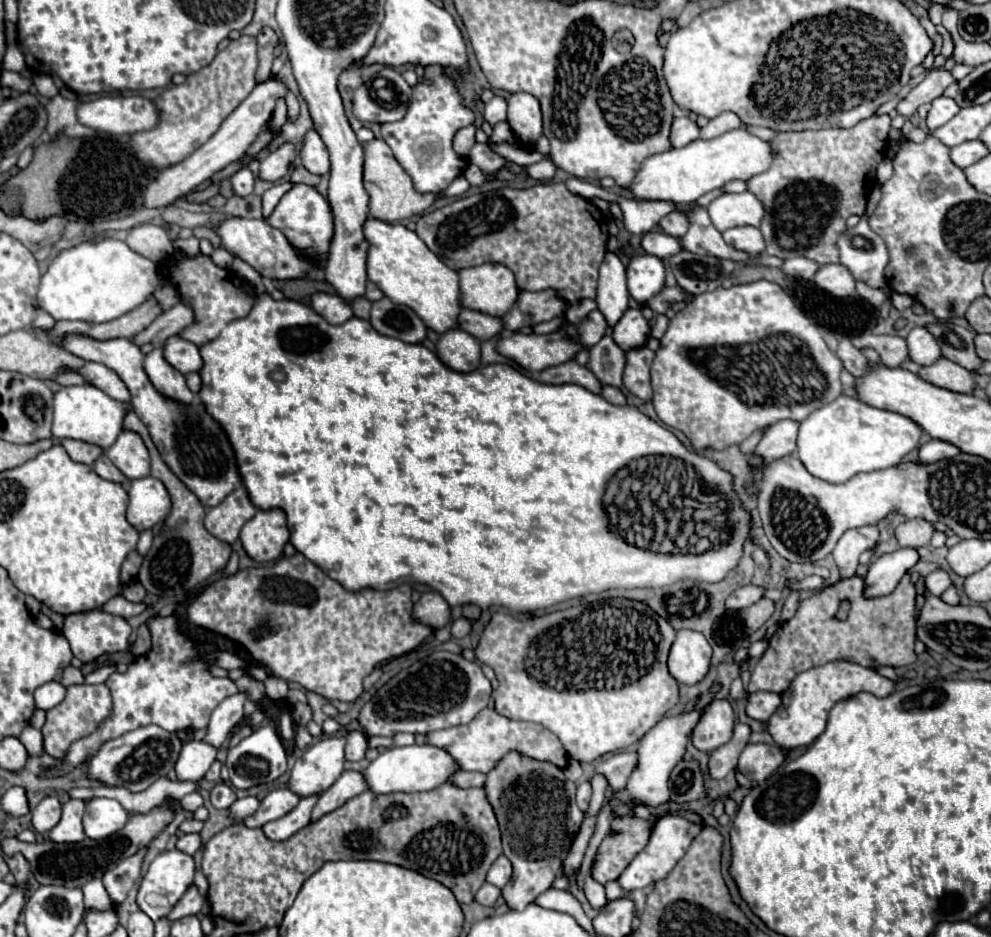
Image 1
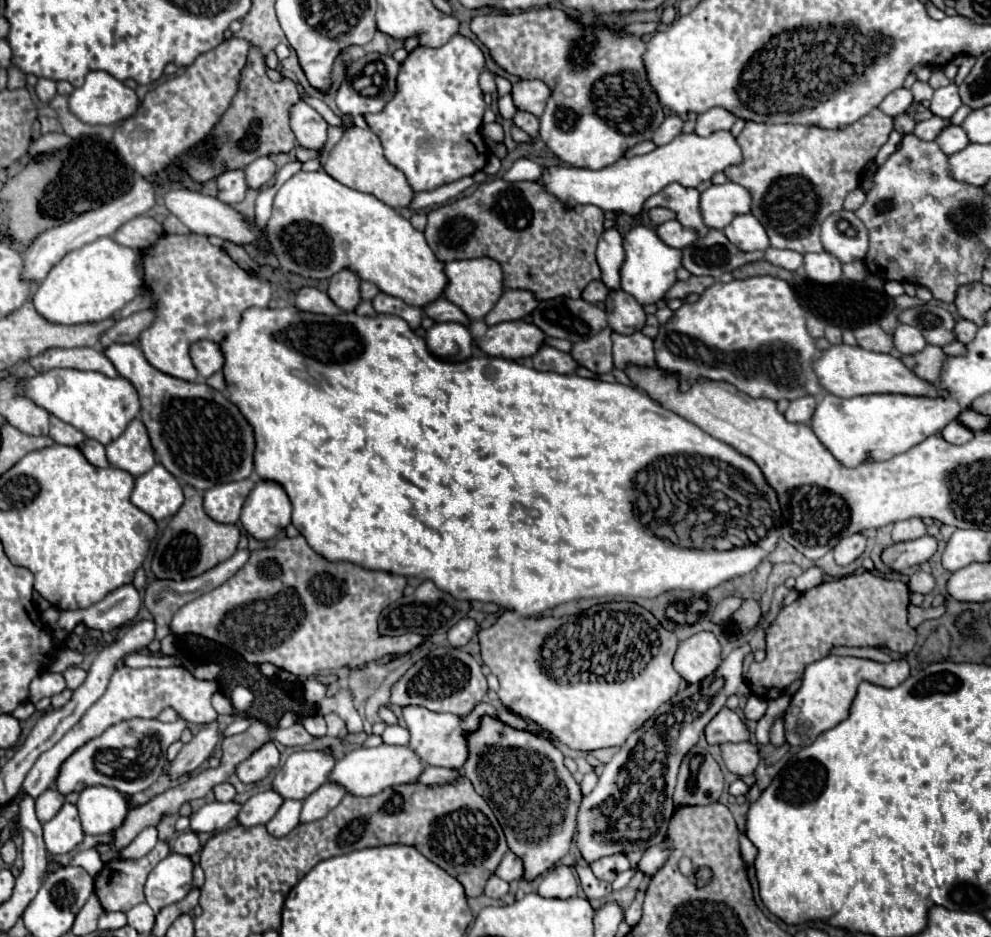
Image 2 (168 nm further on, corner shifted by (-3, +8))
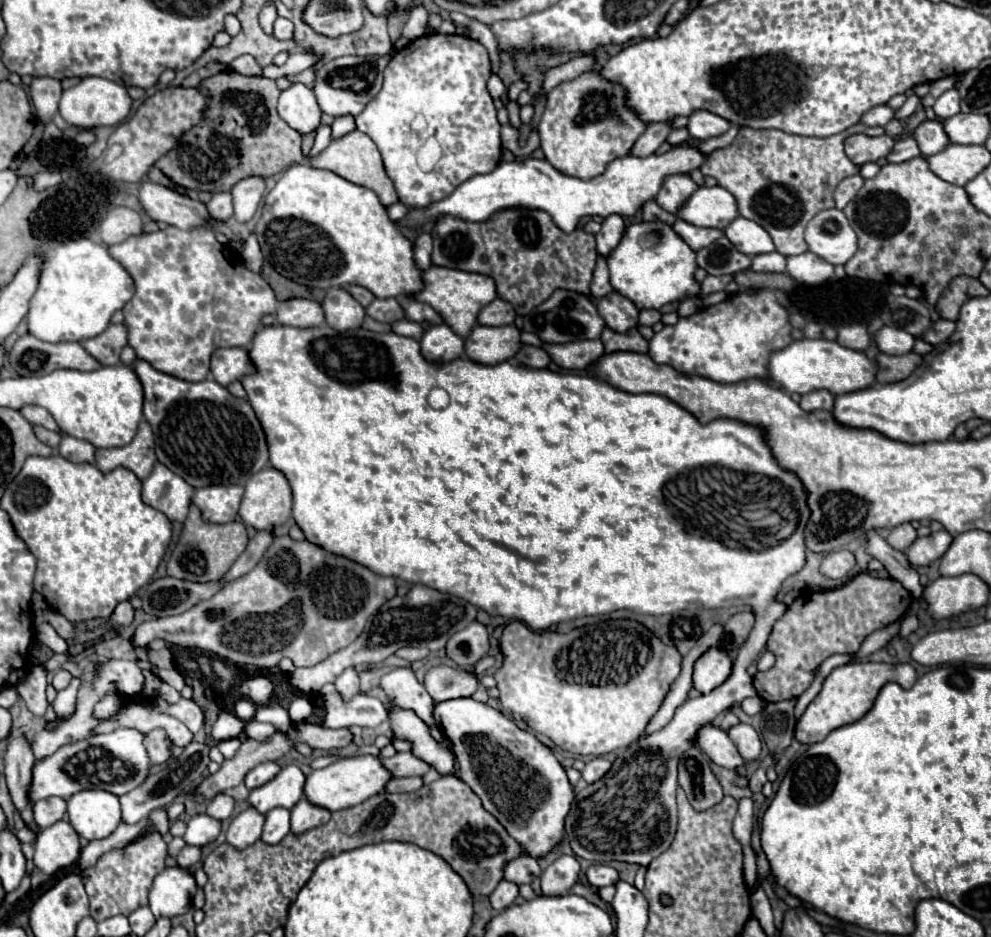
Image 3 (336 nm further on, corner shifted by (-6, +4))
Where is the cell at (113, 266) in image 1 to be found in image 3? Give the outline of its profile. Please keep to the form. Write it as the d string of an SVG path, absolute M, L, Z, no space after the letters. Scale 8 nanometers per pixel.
M80 237L68 243L56 243L44 251L46 263L40 275L38 291L30 301L28 331L48 343L82 341L100 335L110 325L116 311L134 295L134 283L128 271L108 255L104 243Z

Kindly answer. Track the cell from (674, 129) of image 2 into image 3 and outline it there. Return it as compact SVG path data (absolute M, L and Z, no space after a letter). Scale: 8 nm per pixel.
M650 123L648 129L644 131L644 135L632 147L632 155L636 155L636 157L652 155L662 143L666 143L670 131L672 131L670 123Z

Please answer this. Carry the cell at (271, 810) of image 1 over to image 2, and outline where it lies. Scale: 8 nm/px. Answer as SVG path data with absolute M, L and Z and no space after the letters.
M275 791L257 793L241 807L237 815L237 823L243 827L265 825L277 813L277 807L281 807L281 803L283 799Z

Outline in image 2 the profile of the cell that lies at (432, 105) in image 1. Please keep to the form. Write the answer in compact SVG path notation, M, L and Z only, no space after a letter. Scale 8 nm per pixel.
M461 33L435 49L419 45L399 65L393 99L383 111L363 115L381 139L385 159L405 175L415 193L471 177L487 165L491 151L479 131L487 107L477 83L483 69L483 51Z

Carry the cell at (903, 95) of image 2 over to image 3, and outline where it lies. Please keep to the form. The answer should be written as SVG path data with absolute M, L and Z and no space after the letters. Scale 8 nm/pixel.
M880 105L880 107L874 107L870 109L864 117L862 117L862 123L864 125L886 125L888 121L892 121L896 115L896 109L888 107L888 105Z

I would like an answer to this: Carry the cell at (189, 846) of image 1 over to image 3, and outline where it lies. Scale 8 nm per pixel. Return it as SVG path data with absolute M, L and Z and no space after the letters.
M186 845L186 847L178 853L176 861L178 861L178 865L180 865L180 867L188 869L188 867L196 865L196 863L200 861L200 857L202 857L202 851L200 851L198 847L188 847L188 845Z

